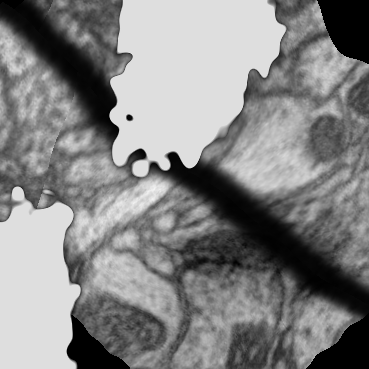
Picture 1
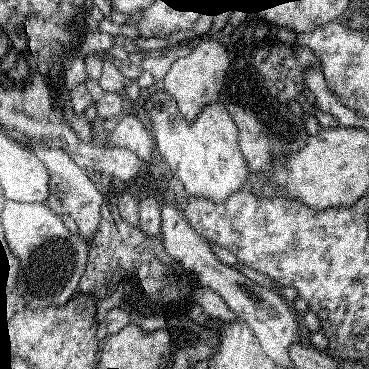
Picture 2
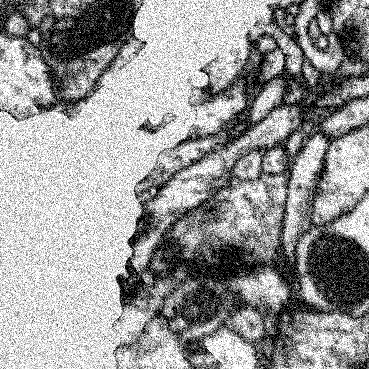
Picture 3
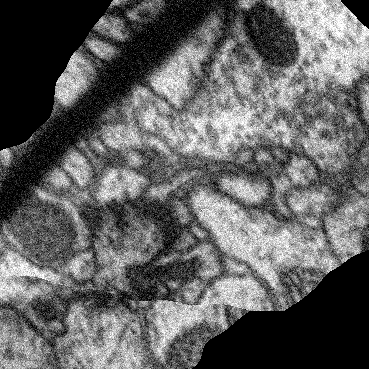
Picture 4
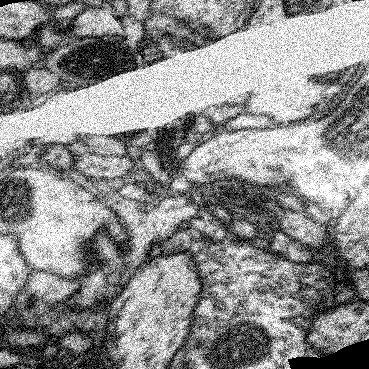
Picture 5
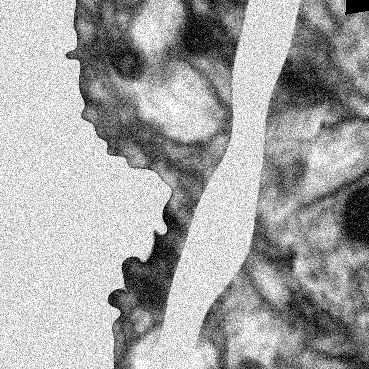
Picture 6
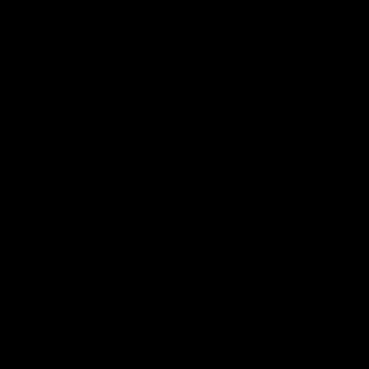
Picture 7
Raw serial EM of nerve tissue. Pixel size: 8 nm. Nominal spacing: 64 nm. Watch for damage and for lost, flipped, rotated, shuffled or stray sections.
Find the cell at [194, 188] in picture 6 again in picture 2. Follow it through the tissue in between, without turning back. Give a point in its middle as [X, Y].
[226, 257]

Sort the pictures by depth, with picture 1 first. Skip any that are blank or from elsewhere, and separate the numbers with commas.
1, 5, 4, 6, 2, 3

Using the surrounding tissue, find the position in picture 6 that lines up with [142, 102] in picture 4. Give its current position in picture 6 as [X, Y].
[216, 149]

